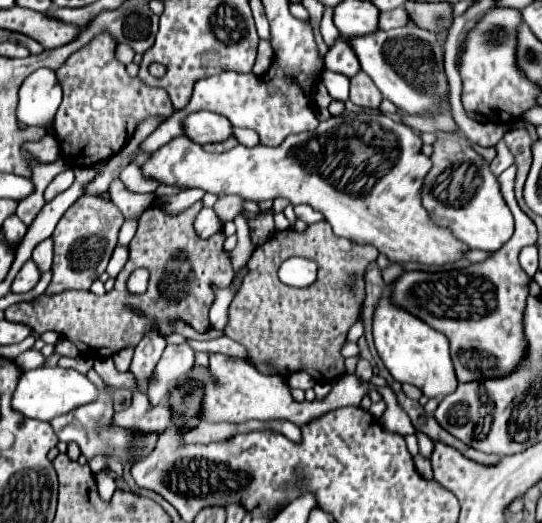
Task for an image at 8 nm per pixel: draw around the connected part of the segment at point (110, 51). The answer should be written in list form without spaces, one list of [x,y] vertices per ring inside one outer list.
[[[102,31],[88,45],[72,53],[56,71],[64,99],[54,117],[54,129],[60,151],[70,165],[94,165],[108,159],[132,139],[140,121],[150,115],[170,117],[174,113],[164,89],[150,87],[138,77],[128,77],[126,67],[116,59],[116,45],[118,41]]]

